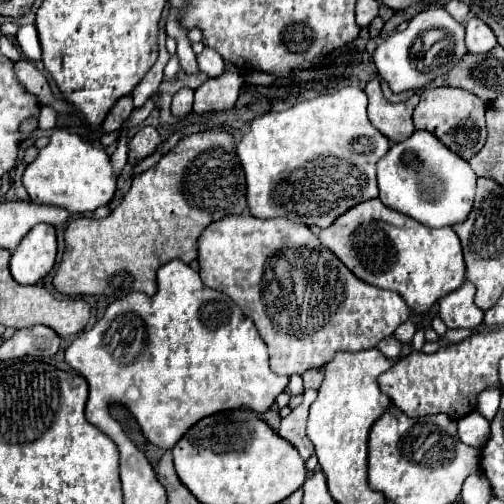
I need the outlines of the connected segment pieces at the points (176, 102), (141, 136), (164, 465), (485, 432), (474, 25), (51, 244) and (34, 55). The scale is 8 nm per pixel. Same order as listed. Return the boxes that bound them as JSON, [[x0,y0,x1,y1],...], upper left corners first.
[[171,87,193,117],[129,127,161,163],[155,451,175,475],[459,411,489,449],[465,17,497,53],[9,223,55,285],[17,25,41,63]]

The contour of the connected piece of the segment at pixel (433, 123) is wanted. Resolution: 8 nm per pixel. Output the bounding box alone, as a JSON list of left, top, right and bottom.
[413,87,485,159]

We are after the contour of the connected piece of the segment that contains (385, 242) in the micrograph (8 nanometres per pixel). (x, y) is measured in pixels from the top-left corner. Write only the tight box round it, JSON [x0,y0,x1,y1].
[319,199,465,313]

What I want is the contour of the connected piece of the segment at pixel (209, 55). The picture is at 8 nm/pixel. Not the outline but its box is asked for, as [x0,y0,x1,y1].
[197,47,225,77]

